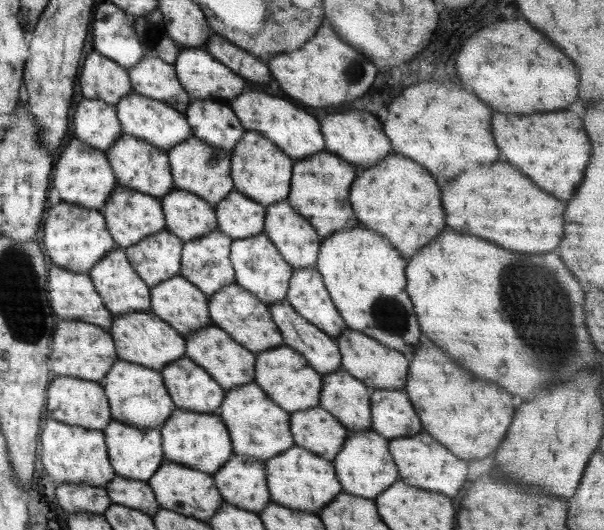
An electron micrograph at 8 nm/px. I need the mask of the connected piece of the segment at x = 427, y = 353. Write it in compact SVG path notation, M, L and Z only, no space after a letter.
M420 347L414 353L408 367L406 395L416 409L421 429L466 463L494 453L514 415L512 397L508 393L494 383L470 379L464 369L456 367L452 359L436 347Z

